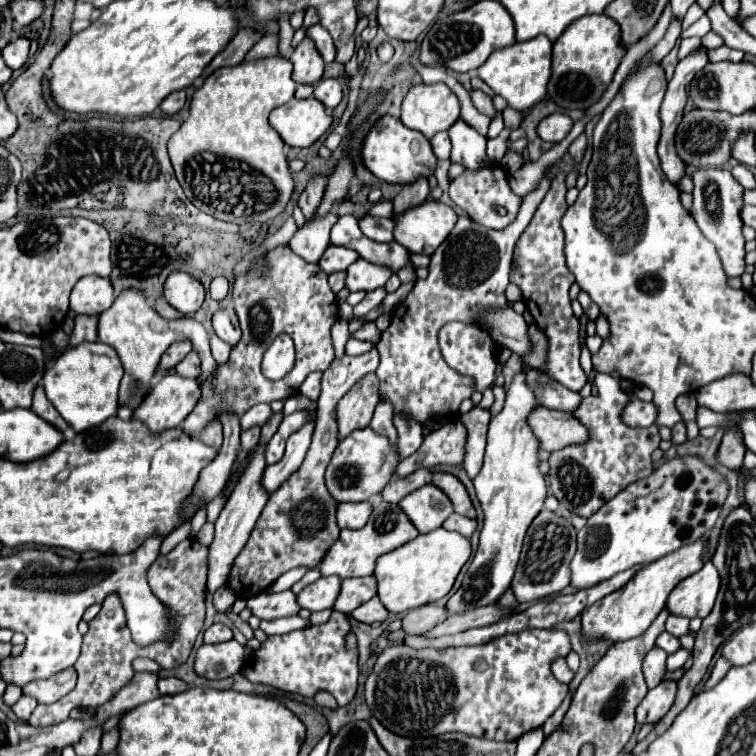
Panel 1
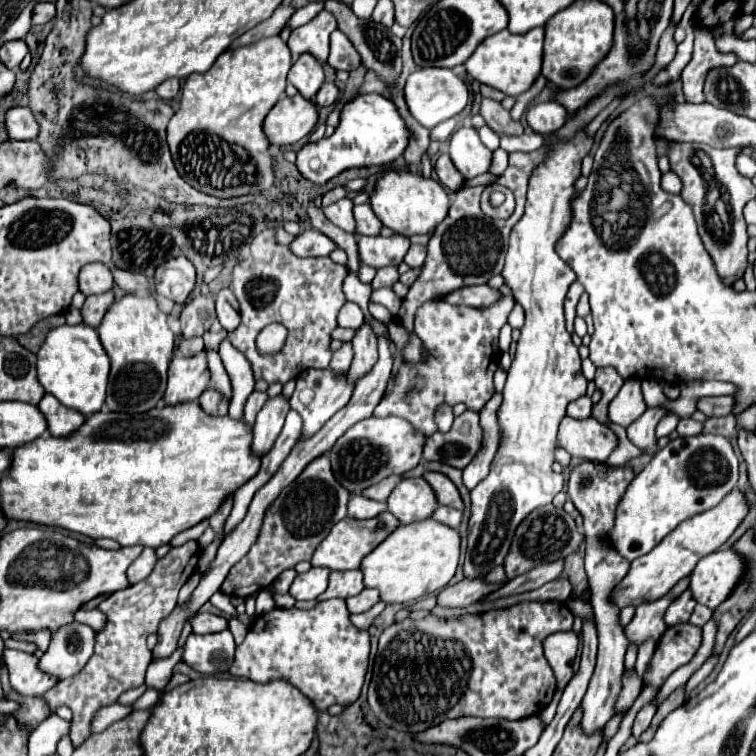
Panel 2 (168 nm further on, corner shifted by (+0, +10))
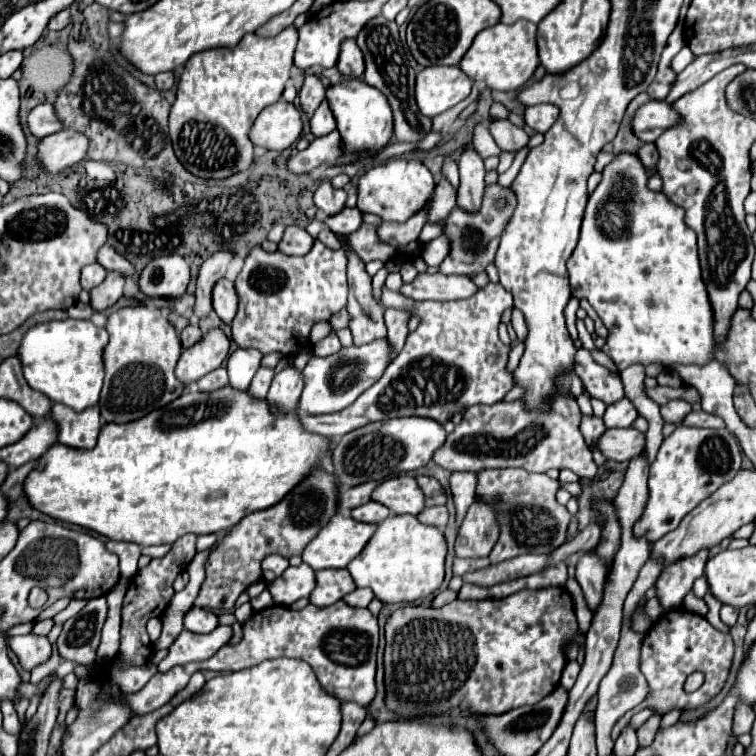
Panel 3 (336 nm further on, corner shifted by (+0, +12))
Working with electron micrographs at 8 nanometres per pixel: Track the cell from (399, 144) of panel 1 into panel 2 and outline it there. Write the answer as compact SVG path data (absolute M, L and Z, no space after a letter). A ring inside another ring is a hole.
M362 94L344 106L340 124L330 138L310 142L298 152L296 166L310 182L326 184L346 168L384 166L394 162L408 148L410 136L410 128L406 126L398 106L392 100L380 94Z

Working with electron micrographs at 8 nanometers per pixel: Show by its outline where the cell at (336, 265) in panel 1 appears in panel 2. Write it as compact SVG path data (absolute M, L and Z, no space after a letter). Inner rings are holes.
M304 230L290 244L290 250L298 256L330 256L338 246L318 230Z

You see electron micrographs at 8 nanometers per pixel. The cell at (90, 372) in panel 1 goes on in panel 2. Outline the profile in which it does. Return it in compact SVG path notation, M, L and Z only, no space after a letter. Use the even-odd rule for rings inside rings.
M86 324L58 326L48 332L38 350L38 382L46 392L54 394L66 408L88 416L102 408L106 400L110 358L98 340L98 332Z

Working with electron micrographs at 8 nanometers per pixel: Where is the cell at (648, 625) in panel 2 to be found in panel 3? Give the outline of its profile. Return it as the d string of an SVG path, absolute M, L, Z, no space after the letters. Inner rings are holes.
M708 550L698 552L696 556L686 556L682 560L676 560L662 572L662 576L656 582L658 598L664 608L678 608L684 600L684 596L692 590L692 584L696 578L704 574L704 566L708 560Z

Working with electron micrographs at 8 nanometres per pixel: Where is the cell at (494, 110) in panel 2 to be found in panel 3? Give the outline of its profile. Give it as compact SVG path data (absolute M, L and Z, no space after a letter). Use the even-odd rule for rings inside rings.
M490 120L488 130L496 140L496 144L500 146L500 150L504 152L518 152L530 140L528 134L522 128L514 126L510 120Z

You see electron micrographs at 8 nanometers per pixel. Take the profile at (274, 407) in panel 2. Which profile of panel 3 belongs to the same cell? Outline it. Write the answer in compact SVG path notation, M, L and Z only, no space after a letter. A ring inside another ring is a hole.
M286 366L274 376L266 398L272 408L278 408L280 412L290 412L298 406L302 390L304 390L302 372L296 370L294 366Z

